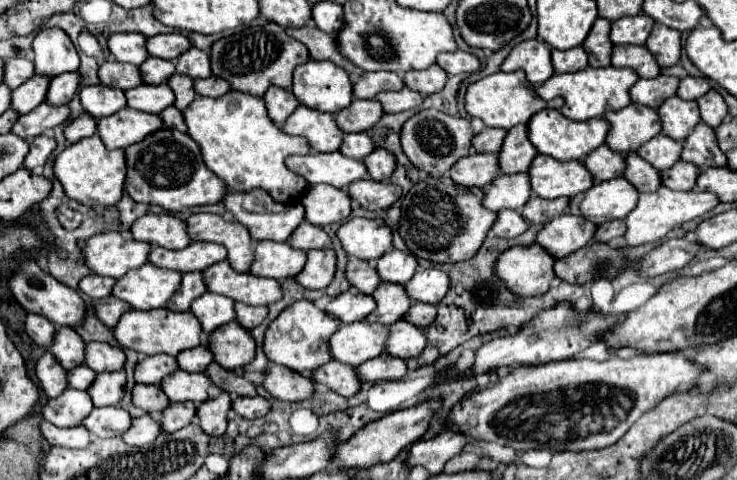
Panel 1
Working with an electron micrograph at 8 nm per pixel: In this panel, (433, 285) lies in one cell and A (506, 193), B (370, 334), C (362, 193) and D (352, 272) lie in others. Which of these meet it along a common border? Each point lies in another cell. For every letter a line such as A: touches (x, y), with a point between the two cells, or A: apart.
A: apart
B: apart
C: apart
D: apart

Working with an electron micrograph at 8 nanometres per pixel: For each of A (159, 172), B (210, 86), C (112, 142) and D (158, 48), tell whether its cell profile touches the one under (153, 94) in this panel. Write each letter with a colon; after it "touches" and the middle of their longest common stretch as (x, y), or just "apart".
A: apart
B: apart
C: touches (142, 110)
D: apart

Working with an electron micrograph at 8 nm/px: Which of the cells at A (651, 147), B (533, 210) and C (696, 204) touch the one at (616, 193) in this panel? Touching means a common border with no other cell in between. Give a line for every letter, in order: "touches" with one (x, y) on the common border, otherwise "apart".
A: apart
B: touches (567, 205)
C: touches (633, 207)

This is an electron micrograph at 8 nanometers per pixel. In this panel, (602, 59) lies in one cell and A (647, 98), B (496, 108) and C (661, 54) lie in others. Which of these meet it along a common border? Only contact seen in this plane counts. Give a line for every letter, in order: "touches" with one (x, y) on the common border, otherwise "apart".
A: apart
B: apart
C: apart

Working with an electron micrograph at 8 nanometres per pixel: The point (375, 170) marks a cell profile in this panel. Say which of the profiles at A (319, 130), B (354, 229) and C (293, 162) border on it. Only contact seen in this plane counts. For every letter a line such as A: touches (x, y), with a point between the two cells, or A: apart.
A: apart
B: apart
C: touches (365, 168)

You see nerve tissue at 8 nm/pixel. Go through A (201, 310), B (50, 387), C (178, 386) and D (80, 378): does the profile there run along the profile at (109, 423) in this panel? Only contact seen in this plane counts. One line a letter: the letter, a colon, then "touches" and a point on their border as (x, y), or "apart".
A: apart
B: apart
C: apart
D: apart

